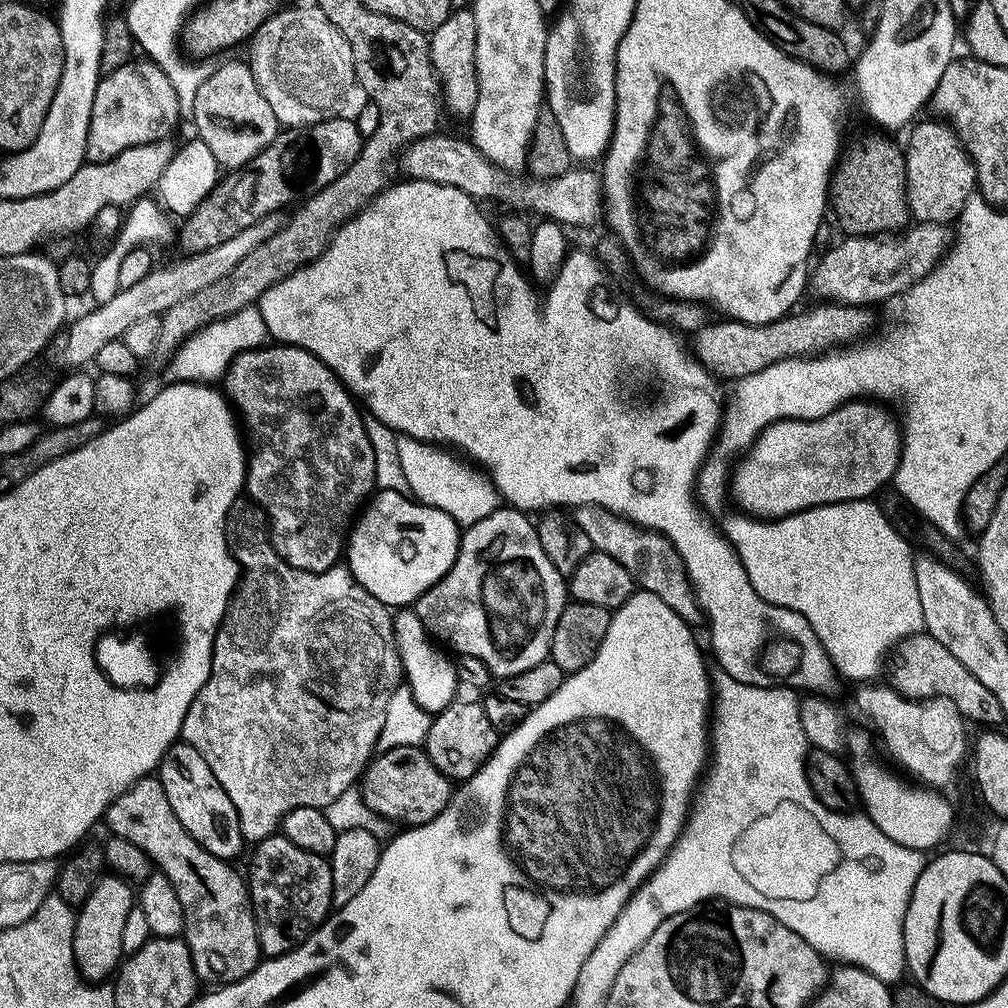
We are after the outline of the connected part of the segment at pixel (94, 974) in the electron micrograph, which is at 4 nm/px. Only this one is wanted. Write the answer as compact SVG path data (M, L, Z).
M115 874L101 875L90 898L86 898L86 902L79 905L73 936L73 954L76 955L76 965L84 980L107 981L117 971L125 955L122 930L126 926L126 914L130 914L133 907L133 885Z

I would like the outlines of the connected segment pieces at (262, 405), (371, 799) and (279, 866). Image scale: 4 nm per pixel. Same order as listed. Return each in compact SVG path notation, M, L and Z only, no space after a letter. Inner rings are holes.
M276 342L271 346L251 348L232 359L222 377L222 385L224 384L222 392L229 405L238 413L243 427L245 424L248 427L249 434L260 443L253 452L251 449L246 460L246 492L252 495L253 502L268 515L268 524L272 527L271 547L296 571L309 574L324 574L327 568L335 566L336 559L339 556L341 559L342 549L346 544L346 533L350 528L350 521L357 515L361 505L373 495L374 487L372 488L372 483L376 480L376 452L372 449L372 440L368 437L368 428L364 425L363 418L360 417L361 409L358 407L352 393L344 387L340 377L324 361L307 352L305 348L293 348L287 342Z
M415 743L379 753L362 773L362 795L366 806L374 815L387 822L397 820L400 826L430 822L452 801L453 791L453 781L443 776L423 747Z
M273 834L255 841L252 861L246 871L248 899L252 902L252 917L256 919L256 933L261 953L265 957L281 956L291 952L293 948L304 943L310 932L316 931L333 911L331 866L325 857L314 854L310 850L302 850L302 846L294 846L290 838L282 834Z

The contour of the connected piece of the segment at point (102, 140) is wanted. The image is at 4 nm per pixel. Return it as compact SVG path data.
M133 58L118 70L105 72L100 77L94 106L90 114L90 130L86 138L86 160L89 164L101 164L112 160L122 150L139 144L171 137L180 120L182 106L170 78L157 64L147 58Z

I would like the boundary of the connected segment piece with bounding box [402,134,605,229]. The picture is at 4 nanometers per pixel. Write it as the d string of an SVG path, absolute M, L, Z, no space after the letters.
M433 134L423 136L403 149L404 176L409 180L425 180L438 182L446 186L454 186L454 190L462 190L462 194L472 197L477 202L502 199L512 192L512 196L524 208L537 212L537 217L555 220L569 229L588 228L591 224L601 223L605 211L602 180L591 172L591 167L576 166L566 174L553 180L537 180L527 178L512 188L512 180L505 169L481 156L480 151L472 145L471 139L458 140L454 136Z

